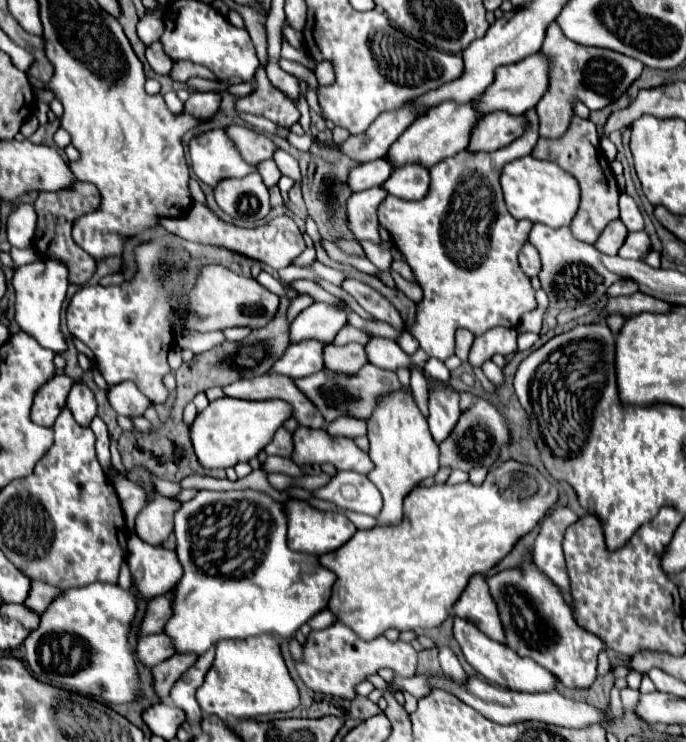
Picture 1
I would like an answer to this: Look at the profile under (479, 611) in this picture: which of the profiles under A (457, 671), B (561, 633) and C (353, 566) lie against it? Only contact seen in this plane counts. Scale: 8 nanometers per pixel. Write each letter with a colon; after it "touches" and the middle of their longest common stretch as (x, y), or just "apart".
A: apart
B: touches (496, 607)
C: touches (464, 588)

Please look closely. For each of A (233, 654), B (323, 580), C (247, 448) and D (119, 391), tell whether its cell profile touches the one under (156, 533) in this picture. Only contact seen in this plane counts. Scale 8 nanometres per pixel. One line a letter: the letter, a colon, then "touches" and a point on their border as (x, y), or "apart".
A: apart
B: touches (173, 516)
C: apart
D: apart

